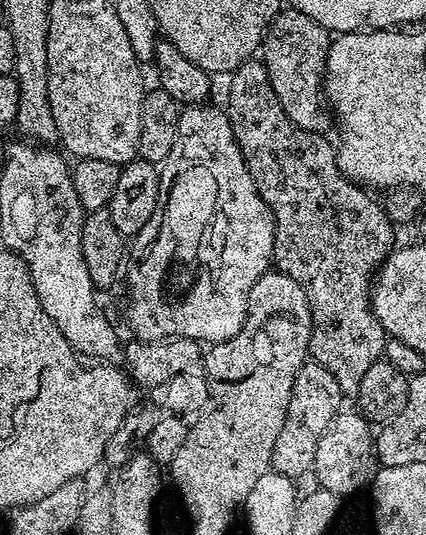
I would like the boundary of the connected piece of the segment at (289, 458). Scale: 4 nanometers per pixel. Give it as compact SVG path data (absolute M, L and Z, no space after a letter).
M306 360L295 375L283 431L279 431L275 439L275 447L269 460L272 472L296 479L312 470L319 439L325 434L329 424L337 418L342 408L341 400L343 394L339 383L335 383L335 375L331 375L327 367L318 365L316 361Z

